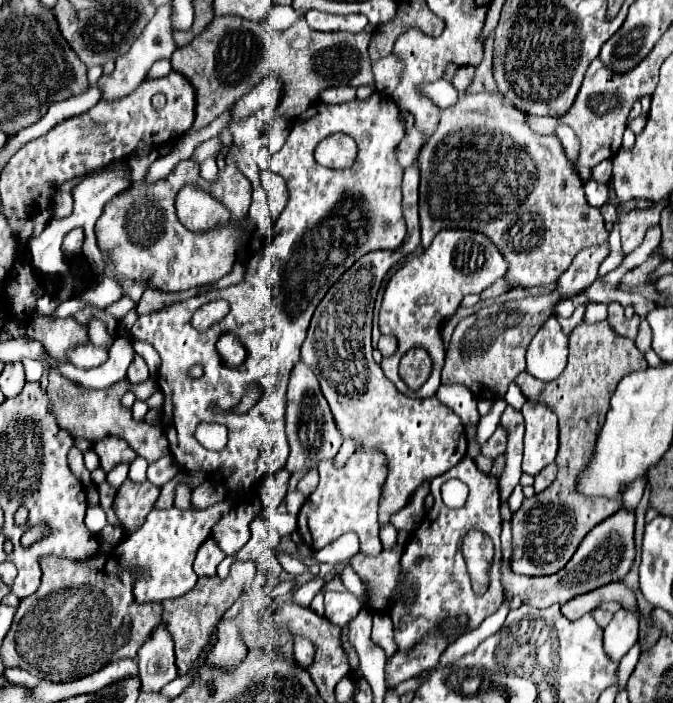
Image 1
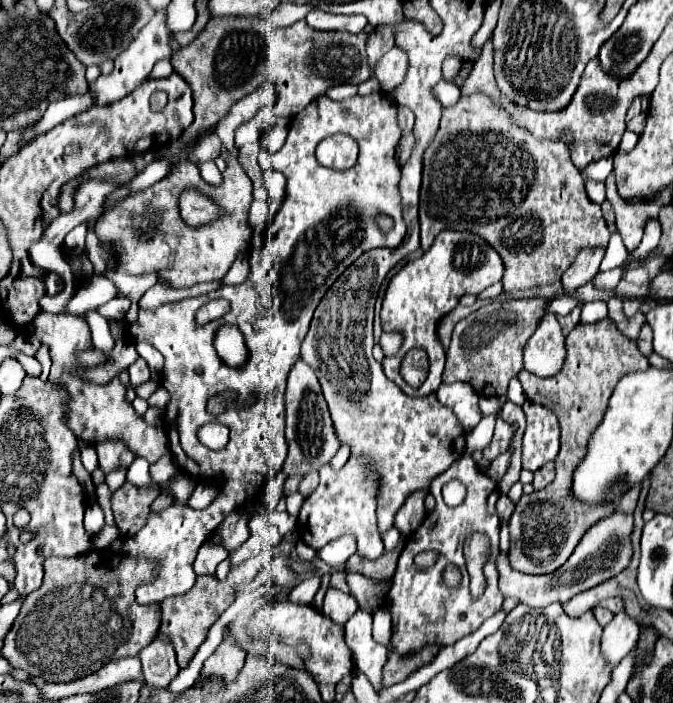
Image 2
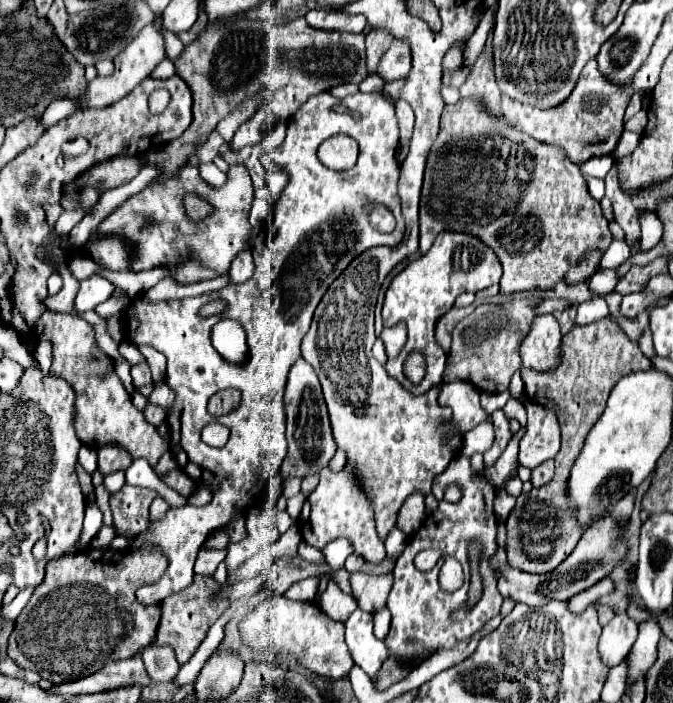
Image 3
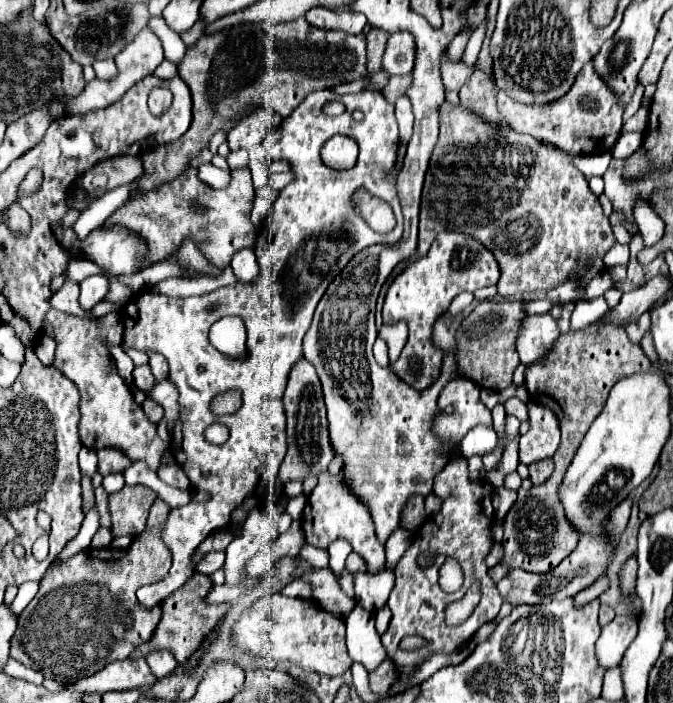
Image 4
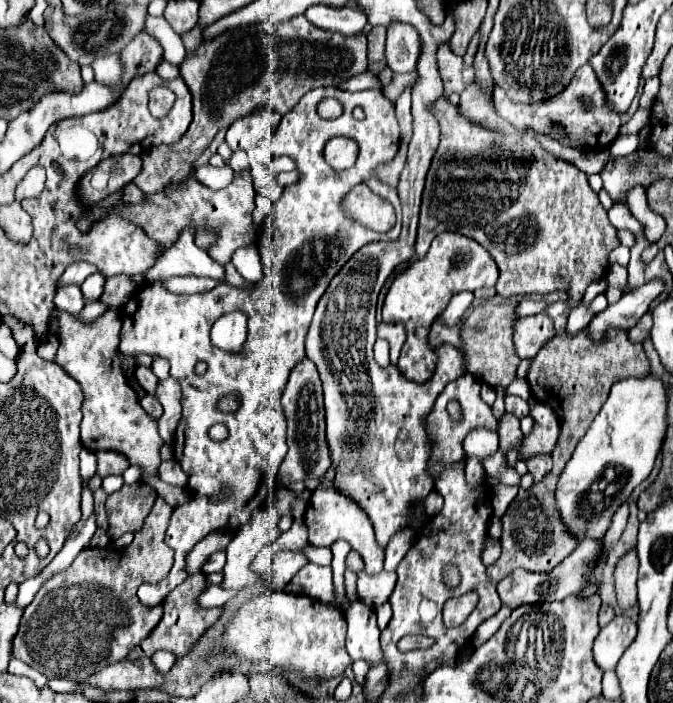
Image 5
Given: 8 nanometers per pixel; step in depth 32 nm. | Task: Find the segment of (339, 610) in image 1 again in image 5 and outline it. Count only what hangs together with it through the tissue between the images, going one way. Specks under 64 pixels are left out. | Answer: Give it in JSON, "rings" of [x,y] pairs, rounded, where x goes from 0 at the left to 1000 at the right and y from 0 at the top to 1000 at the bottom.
{"rings":[[[455,802],[434,825],[437,831],[446,831],[458,839],[458,845],[464,851],[470,851],[473,856],[481,856],[487,862],[496,862],[496,865],[505,865],[508,871],[520,862],[520,853],[511,851],[505,853],[499,848],[499,836],[496,836],[496,828],[493,828],[493,808],[475,808],[470,802]]]}

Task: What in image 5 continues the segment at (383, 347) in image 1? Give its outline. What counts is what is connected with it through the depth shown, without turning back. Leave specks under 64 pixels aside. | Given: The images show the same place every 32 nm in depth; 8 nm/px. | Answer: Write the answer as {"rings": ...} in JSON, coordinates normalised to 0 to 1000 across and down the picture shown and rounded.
{"rings":[[[562,461],[562,481],[571,481],[579,489],[579,515],[588,518],[597,489],[603,484],[603,469],[600,467],[582,467],[577,461]]]}

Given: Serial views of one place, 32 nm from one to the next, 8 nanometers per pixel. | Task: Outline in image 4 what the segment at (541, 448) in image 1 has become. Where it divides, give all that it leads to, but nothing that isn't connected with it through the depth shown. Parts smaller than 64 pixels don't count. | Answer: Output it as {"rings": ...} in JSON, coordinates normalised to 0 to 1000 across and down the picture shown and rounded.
{"rings":[[[785,572],[785,597],[788,612],[773,623],[773,657],[782,663],[820,651],[832,632],[829,596],[814,578]]]}

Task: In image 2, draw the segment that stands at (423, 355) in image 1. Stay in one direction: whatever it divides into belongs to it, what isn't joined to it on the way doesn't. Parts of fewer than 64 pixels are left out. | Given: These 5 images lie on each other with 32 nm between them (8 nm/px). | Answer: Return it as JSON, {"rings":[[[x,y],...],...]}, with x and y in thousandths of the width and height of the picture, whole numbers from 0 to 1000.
{"rings":[[[609,498],[597,518],[594,518],[594,532],[597,538],[612,549],[612,552],[624,552],[627,543],[633,541],[636,535],[636,523],[639,523],[639,515],[636,515],[636,504],[630,498]]]}

